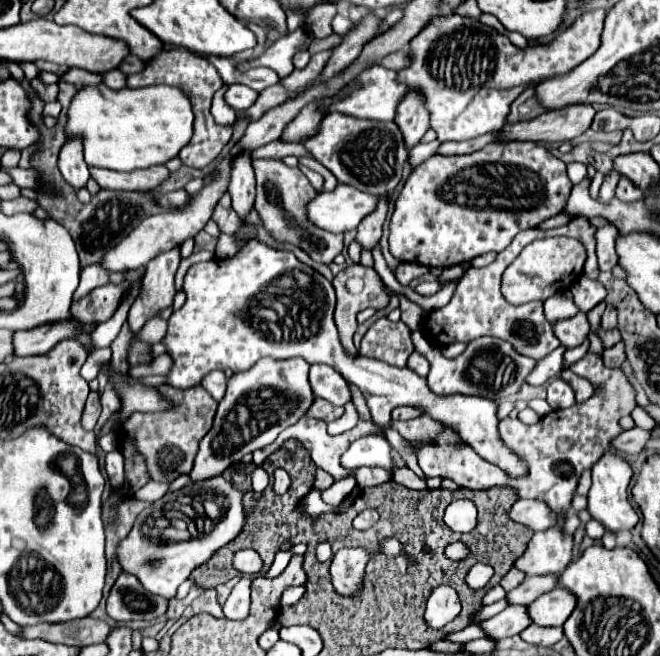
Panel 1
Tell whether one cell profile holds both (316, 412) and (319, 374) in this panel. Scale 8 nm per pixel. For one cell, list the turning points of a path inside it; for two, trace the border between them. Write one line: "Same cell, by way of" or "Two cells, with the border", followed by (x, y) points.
Two cells, with the border (315, 397), (325, 399), (327, 402), (330, 402), (332, 405), (335, 405), (336, 407), (343, 407)

